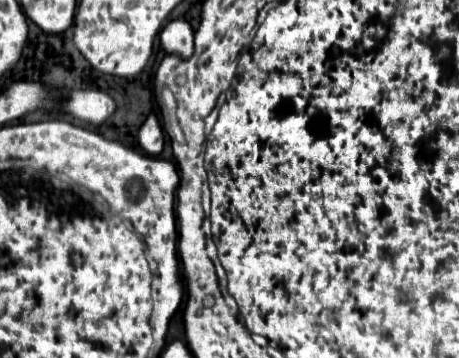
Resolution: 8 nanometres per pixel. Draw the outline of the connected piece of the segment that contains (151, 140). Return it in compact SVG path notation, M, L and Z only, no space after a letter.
M150 114L150 116L146 118L146 122L140 126L138 144L142 146L142 150L144 150L148 156L158 156L158 154L162 152L164 132L162 132L162 126L160 126L156 114Z

